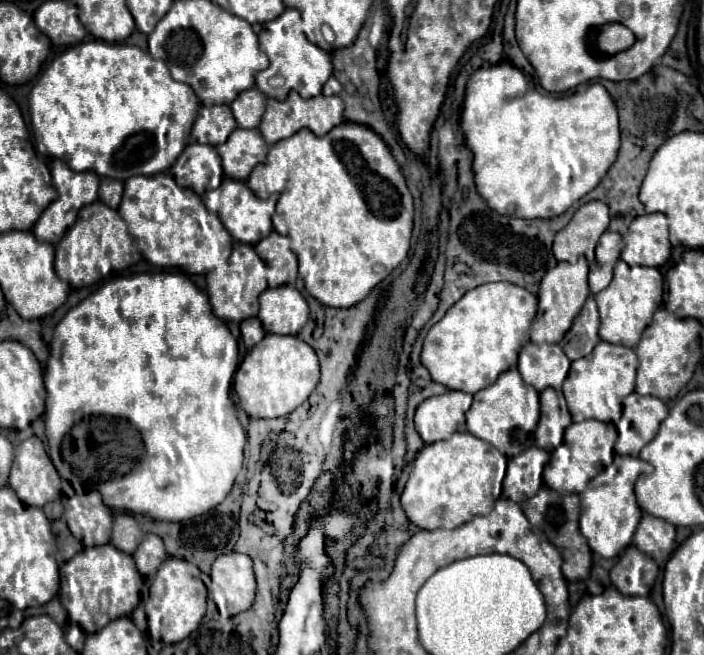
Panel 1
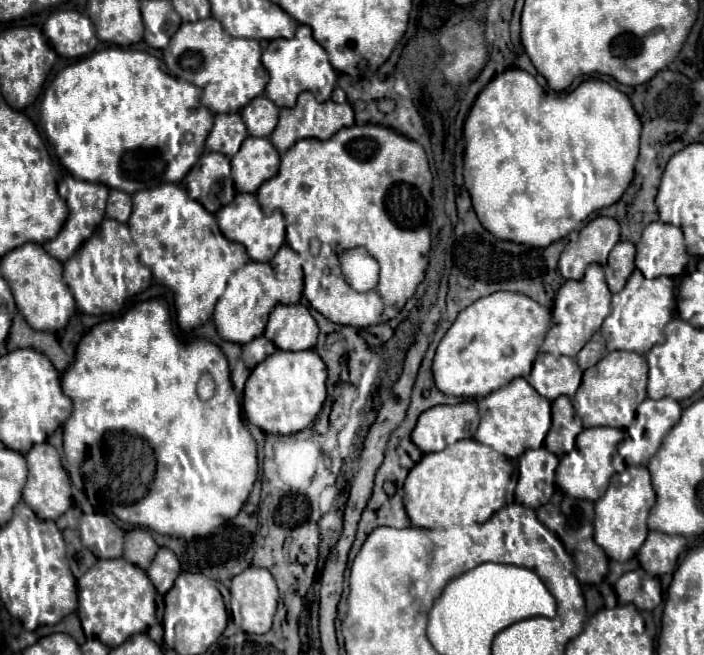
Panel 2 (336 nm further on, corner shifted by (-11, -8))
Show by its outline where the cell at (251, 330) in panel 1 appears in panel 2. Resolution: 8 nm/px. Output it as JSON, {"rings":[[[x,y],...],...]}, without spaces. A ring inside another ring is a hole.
{"rings":[[[257,336],[255,340],[251,340],[251,344],[243,344],[243,362],[247,364],[247,368],[255,368],[275,350],[277,348],[275,344],[271,344],[271,340],[267,340],[265,336]]]}

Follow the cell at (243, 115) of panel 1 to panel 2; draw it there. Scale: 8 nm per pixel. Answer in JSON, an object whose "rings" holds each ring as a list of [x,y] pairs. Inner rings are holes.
{"rings":[[[257,96],[241,110],[241,116],[251,136],[267,138],[277,126],[279,108],[267,96]]]}

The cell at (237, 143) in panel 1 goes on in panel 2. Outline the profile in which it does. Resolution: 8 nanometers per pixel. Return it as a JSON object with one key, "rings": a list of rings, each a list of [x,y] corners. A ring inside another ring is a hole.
{"rings":[[[247,136],[243,148],[231,158],[231,178],[237,192],[255,194],[279,170],[279,152],[269,138]]]}

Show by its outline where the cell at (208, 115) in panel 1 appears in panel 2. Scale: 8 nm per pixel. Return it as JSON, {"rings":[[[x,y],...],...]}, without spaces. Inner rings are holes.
{"rings":[[[217,114],[215,126],[207,136],[205,148],[211,152],[221,152],[225,156],[237,154],[241,142],[247,138],[247,128],[239,114]]]}

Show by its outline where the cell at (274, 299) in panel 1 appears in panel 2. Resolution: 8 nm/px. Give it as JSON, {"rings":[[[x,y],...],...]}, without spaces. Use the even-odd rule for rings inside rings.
{"rings":[[[277,304],[269,316],[265,336],[281,350],[311,350],[319,326],[303,304]]]}

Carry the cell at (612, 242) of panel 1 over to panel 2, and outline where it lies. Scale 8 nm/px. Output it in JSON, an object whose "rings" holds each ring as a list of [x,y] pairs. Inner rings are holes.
{"rings":[[[619,242],[609,256],[607,266],[603,267],[607,286],[609,290],[615,294],[619,292],[627,278],[631,276],[631,272],[635,270],[635,246],[631,242]]]}

